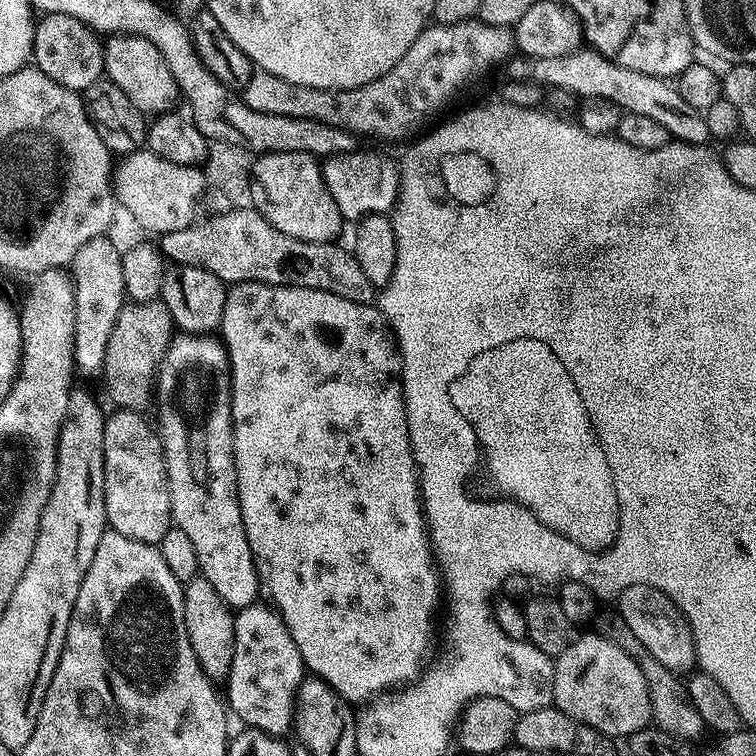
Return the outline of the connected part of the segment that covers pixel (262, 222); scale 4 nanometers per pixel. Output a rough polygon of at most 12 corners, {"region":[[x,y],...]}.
{"region":[[255,207],[161,235],[165,261],[225,285],[285,284],[372,304],[336,242],[282,234]]}

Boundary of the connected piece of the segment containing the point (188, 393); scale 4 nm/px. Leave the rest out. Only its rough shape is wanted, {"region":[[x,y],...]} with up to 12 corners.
{"region":[[173,335],[156,396],[173,525],[234,610],[262,585],[232,453],[232,373]]}

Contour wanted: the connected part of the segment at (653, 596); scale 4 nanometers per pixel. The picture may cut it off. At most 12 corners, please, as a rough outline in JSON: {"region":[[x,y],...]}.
{"region":[[662,590],[620,591],[620,616],[662,662],[696,664],[690,626]]}

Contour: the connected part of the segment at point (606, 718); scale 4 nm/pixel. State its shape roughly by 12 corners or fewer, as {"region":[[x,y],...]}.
{"region":[[606,637],[555,657],[554,706],[613,738],[653,723],[646,674]]}

